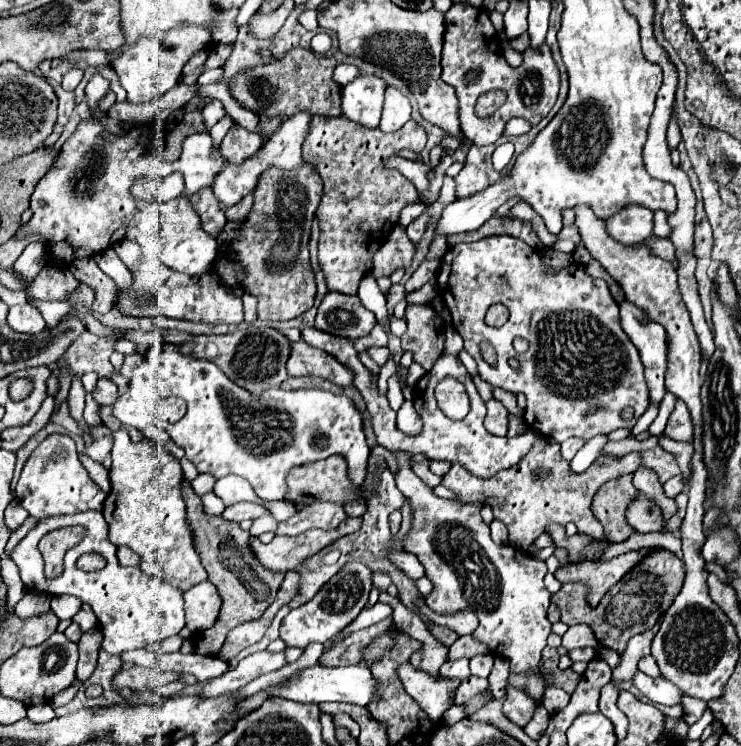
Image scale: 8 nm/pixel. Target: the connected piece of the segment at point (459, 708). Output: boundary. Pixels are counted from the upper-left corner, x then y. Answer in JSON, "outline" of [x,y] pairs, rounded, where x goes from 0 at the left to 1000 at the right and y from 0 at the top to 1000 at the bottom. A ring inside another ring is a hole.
{"outline":[[[610,945],[599,957],[598,964],[606,973],[614,971],[628,961],[625,945]]]}

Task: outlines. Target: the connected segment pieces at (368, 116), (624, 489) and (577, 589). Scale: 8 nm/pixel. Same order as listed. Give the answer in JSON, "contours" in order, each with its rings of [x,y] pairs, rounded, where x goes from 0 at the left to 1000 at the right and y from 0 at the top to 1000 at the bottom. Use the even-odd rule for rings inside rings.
{"contours":[[[[486,99],[478,110],[462,118],[464,155],[494,169],[510,169],[518,139],[518,121],[521,110],[516,105]]],[[[842,635],[810,651],[802,665],[799,686],[812,700],[815,713],[823,724],[839,727],[853,716],[853,708],[845,702],[845,684],[864,660],[853,649],[853,635]]],[[[880,735],[869,745],[869,751],[864,751],[864,756],[853,761],[853,767],[842,769],[842,775],[823,788],[823,794],[810,804],[804,815],[794,810],[791,783],[758,783],[758,788],[745,796],[742,807],[756,815],[761,836],[794,836],[802,845],[804,858],[815,869],[826,869],[839,877],[856,850],[877,845],[896,826],[901,812],[910,807],[912,796],[918,796],[923,772],[923,753],[910,740],[899,735]]]]}

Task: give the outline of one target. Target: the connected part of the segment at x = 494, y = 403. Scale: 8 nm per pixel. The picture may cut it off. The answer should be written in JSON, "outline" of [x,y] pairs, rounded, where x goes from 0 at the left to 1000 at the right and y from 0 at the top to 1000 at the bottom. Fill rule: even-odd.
{"outline":[[[669,534],[659,536],[656,547],[659,547],[659,558],[653,563],[656,576],[664,579],[667,584],[683,584],[683,579],[686,579],[686,550]]]}

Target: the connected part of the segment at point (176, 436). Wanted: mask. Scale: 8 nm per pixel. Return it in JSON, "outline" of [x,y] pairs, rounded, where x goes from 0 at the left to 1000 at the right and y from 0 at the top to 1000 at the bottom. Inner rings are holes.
{"outline":[[[219,461],[219,488],[211,499],[211,520],[219,531],[246,531],[254,542],[248,560],[224,571],[229,587],[248,601],[251,614],[262,619],[267,633],[281,633],[291,641],[305,635],[329,638],[343,660],[356,670],[381,670],[389,657],[383,657],[383,643],[397,625],[408,625],[424,617],[443,614],[448,609],[462,609],[470,619],[472,638],[480,649],[489,649],[499,598],[489,574],[489,555],[480,550],[478,539],[467,531],[453,531],[437,523],[394,523],[383,525],[381,520],[359,523],[354,531],[343,531],[335,523],[318,517],[291,488],[270,483],[262,477],[248,477],[240,461]]]}

